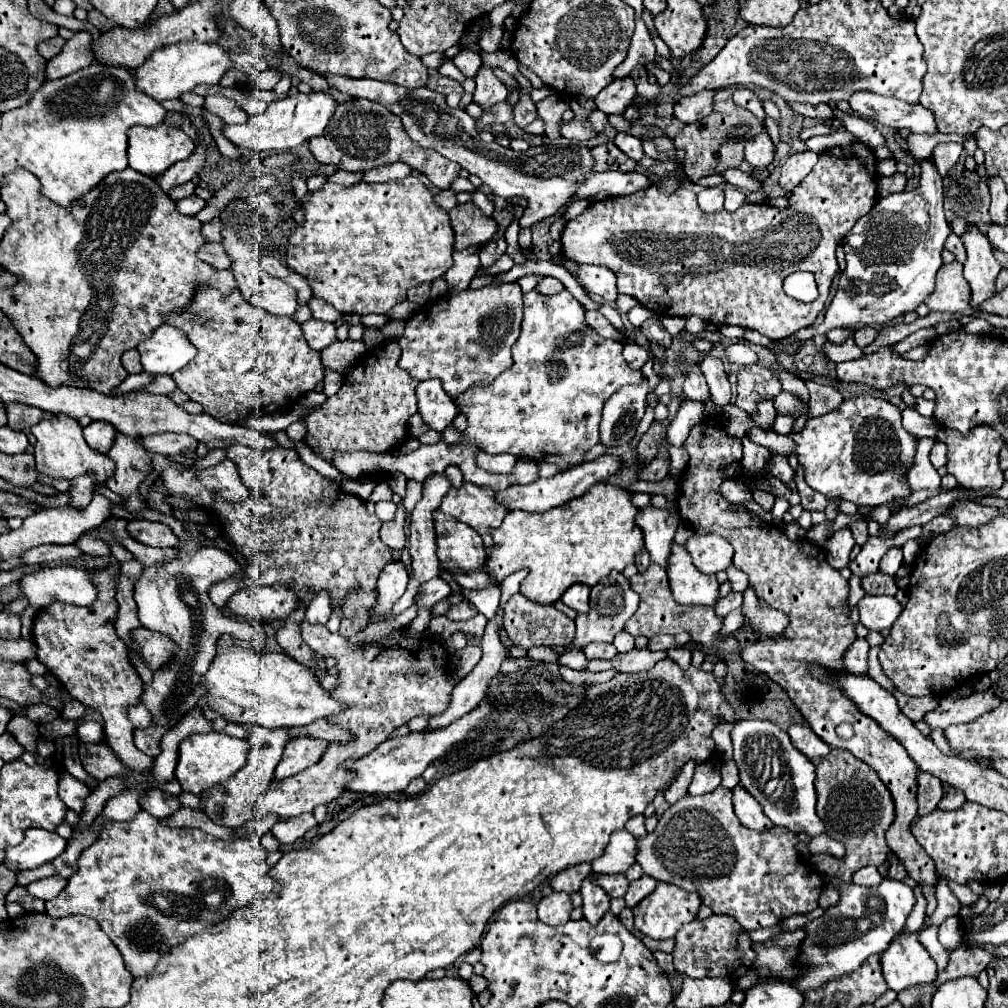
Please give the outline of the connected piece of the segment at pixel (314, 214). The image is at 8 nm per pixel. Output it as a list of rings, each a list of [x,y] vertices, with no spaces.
[[[413,175],[387,183],[361,181],[351,187],[325,183],[319,191],[307,191],[301,201],[297,201],[293,191],[285,191],[283,197],[287,219],[293,219],[295,207],[305,213],[303,225],[295,225],[289,235],[287,265],[311,283],[313,297],[331,303],[341,313],[387,315],[397,303],[405,301],[407,289],[435,281],[453,265],[453,227],[449,215],[433,203],[433,193]]]

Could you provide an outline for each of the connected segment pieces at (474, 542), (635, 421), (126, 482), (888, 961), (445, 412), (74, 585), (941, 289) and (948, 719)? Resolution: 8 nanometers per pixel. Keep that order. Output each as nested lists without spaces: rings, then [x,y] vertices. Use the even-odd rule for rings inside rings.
[[[439,511],[433,513],[437,531],[437,557],[445,571],[481,571],[485,567],[487,549],[483,539],[467,523],[455,521]]]
[[[643,377],[637,385],[621,387],[611,399],[607,399],[601,417],[601,443],[607,447],[629,443],[645,415],[649,395],[649,381]]]
[[[117,431],[115,443],[107,455],[115,463],[115,473],[105,485],[113,493],[125,497],[125,509],[129,513],[143,511],[145,501],[139,497],[139,485],[153,471],[153,467],[149,453],[139,443],[139,437],[129,437]]]
[[[919,931],[899,933],[887,951],[881,953],[883,977],[893,991],[903,991],[917,983],[931,983],[937,975],[935,961],[919,943]]]
[[[429,379],[417,385],[417,399],[419,399],[419,413],[425,419],[425,423],[435,429],[443,431],[447,425],[451,425],[453,417],[457,415],[457,409],[451,401],[451,397],[445,395],[443,383],[439,379]]]
[[[43,567],[21,579],[21,591],[37,609],[53,601],[87,607],[97,599],[97,587],[91,573],[77,567]]]
[[[953,261],[943,265],[937,271],[937,283],[933,295],[925,301],[931,311],[947,311],[947,313],[963,313],[971,301],[971,287],[963,277],[963,265]]]
[[[973,691],[973,695],[965,699],[941,699],[935,711],[923,715],[923,721],[933,729],[947,729],[949,725],[969,723],[979,715],[993,711],[999,703],[1001,699],[995,697],[991,691],[983,691],[983,693]]]

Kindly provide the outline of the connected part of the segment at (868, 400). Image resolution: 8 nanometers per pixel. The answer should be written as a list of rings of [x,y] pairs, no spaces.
[[[873,395],[845,399],[835,411],[811,417],[799,433],[777,435],[775,431],[751,427],[747,437],[757,445],[763,443],[763,447],[773,449],[775,453],[797,453],[797,459],[807,473],[807,485],[825,497],[843,497],[861,507],[877,507],[891,499],[911,495],[905,477],[913,465],[917,437],[903,429],[901,411],[885,399]]]

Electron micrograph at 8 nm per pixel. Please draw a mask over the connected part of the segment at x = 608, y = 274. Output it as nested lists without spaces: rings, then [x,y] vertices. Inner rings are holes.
[[[583,265],[579,271],[581,283],[587,287],[589,293],[599,295],[607,303],[613,303],[617,299],[617,285],[615,285],[615,273],[607,267],[599,265]]]

